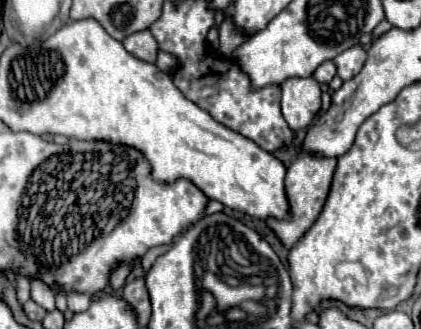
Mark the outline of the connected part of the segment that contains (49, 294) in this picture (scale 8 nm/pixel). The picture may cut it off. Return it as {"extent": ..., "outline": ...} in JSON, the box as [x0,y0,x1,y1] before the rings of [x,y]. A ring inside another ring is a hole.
{"extent":[30,277,54,311],"outline":[[[32,277],[30,283],[32,283],[32,293],[30,293],[32,301],[36,301],[46,311],[52,311],[54,309],[54,291],[42,279]]]}

